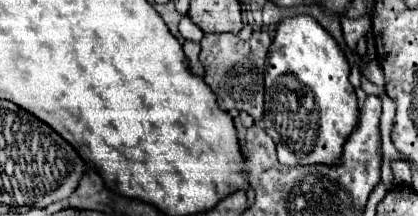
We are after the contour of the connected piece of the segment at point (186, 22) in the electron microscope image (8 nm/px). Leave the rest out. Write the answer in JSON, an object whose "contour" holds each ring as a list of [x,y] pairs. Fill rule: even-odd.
{"contour":[[[184,16],[180,22],[180,34],[184,40],[192,40],[192,42],[200,42],[200,38],[204,36],[204,32],[188,16]]]}

